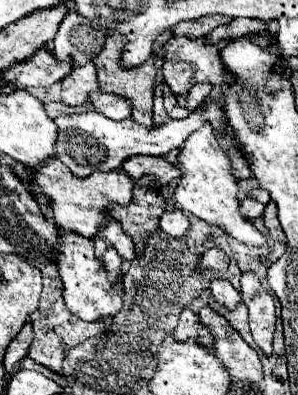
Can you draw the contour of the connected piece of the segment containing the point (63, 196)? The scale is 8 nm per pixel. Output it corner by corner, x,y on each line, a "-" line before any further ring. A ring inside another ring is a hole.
49,159
41,169
29,169
33,177
33,189
41,189
49,197
49,211
57,223
57,227
63,233
79,233
83,237
93,237
99,231
99,225
103,223
103,217
107,215
107,207
111,203
121,203
127,205
131,201
131,189
133,183
127,173
119,171
97,171
91,173
89,177
73,177
69,169
59,161
59,159

